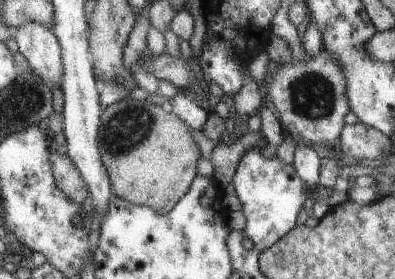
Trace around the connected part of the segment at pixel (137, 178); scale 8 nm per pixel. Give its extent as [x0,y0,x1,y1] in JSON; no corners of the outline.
[99,98,199,214]

